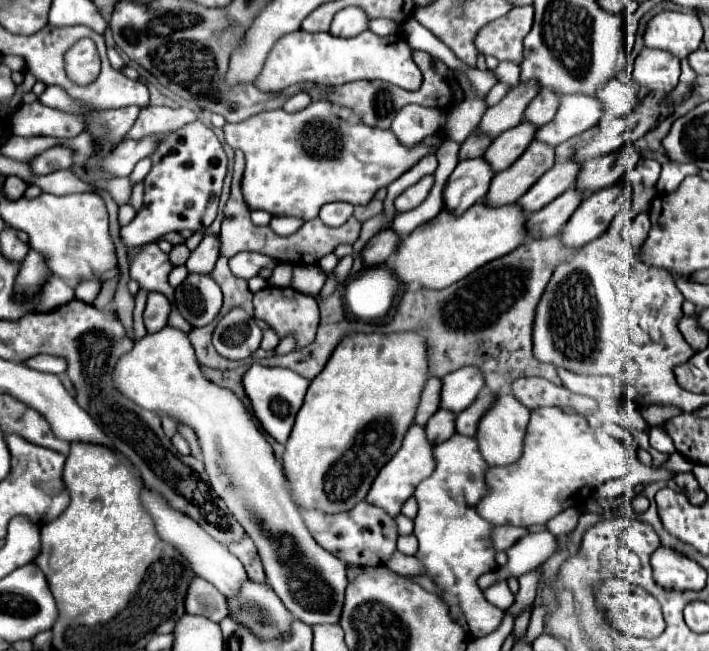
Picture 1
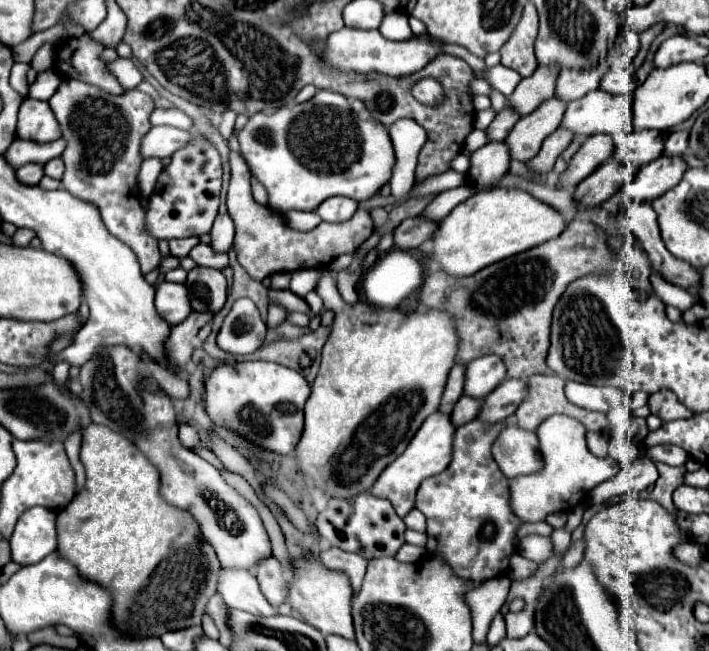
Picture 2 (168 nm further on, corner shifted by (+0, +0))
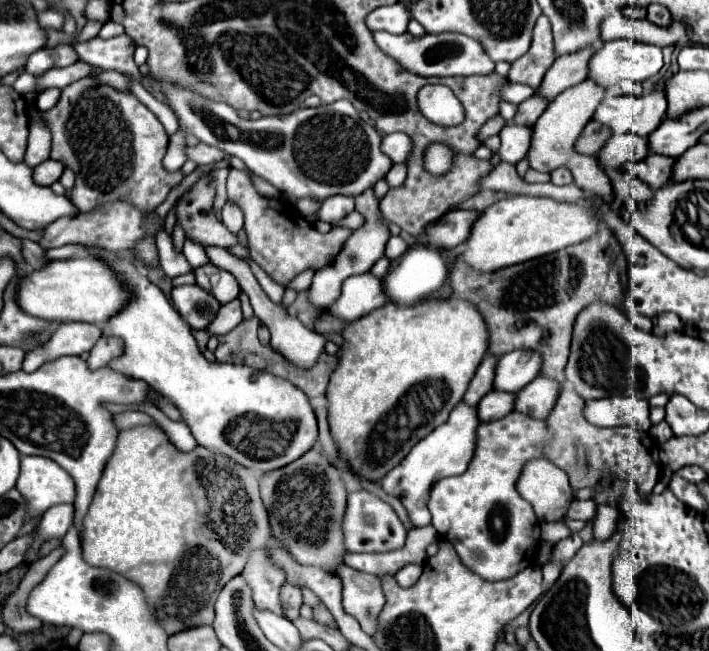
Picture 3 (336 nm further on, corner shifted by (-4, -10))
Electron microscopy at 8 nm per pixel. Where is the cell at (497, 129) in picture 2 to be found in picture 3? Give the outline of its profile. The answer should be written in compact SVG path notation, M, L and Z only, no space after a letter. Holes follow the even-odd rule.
M536 92L534 96L530 96L528 100L524 100L524 102L520 104L514 122L516 122L516 124L532 126L532 124L542 116L542 112L546 110L546 106L548 106L548 100L542 98L542 96Z

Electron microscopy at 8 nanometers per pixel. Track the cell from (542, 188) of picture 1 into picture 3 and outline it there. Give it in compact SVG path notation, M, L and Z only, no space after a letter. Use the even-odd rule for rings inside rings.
M622 134L612 136L606 142L606 148L598 152L598 160L602 168L610 166L626 166L630 162L644 160L648 156L648 138L642 138L638 134Z

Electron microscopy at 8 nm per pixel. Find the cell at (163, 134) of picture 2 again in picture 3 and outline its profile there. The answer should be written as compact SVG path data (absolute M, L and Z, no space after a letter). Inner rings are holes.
M198 144L194 148L188 148L186 152L188 152L188 158L194 160L196 164L210 164L210 162L218 162L218 160L228 158L228 154L224 150L208 146L208 144Z

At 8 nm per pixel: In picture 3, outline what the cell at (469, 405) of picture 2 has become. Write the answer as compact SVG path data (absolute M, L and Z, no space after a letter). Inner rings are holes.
M502 390L488 392L478 404L480 420L482 422L500 420L502 416L506 416L514 410L514 400L516 400L516 394L510 394L510 392L502 392Z

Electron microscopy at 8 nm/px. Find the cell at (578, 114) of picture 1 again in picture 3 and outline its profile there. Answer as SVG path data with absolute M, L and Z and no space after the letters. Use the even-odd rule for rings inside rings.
M654 90L642 96L606 96L598 106L594 120L606 124L614 134L634 132L648 136L658 128L666 114L666 92Z

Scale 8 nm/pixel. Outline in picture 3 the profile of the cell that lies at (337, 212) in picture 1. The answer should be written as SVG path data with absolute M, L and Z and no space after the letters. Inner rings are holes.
M336 194L336 196L330 196L322 202L322 208L318 212L318 220L332 224L332 222L344 218L352 210L354 210L354 198L344 196L344 194Z

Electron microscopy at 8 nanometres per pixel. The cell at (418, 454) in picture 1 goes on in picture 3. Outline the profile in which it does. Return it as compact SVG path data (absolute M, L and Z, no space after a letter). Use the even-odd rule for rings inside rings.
M466 402L456 404L456 408L450 412L450 418L434 428L434 432L430 432L428 436L424 436L406 456L406 460L402 460L402 464L398 464L396 468L392 468L384 478L382 478L382 488L400 498L404 508L408 510L410 520L416 526L428 526L430 524L430 512L428 512L428 498L430 498L430 490L432 486L448 476L456 476L466 472L472 456L474 456L474 446L476 446L476 428L480 424L478 418L478 410L476 406L470 406Z

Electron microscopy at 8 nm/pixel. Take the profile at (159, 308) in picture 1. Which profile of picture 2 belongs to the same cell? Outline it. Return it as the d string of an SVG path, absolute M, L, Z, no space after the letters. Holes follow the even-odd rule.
M162 282L156 288L156 312L160 318L164 318L168 324L178 324L186 320L190 314L190 300L186 298L184 284L174 282Z

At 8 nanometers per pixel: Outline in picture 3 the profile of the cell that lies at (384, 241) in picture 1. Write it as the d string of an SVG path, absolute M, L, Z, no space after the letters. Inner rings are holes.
M450 210L446 216L442 216L442 220L438 220L438 224L432 224L426 230L426 236L422 240L436 248L454 248L470 236L470 230L478 216L480 212L476 210Z

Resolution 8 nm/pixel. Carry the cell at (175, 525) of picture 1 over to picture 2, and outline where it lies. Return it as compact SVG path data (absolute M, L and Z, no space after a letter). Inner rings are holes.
M220 568L218 594L230 608L246 610L258 616L274 616L276 610L258 588L256 576L244 568Z

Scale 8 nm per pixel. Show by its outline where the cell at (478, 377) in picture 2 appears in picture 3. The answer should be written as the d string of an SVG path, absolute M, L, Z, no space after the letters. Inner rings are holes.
M512 350L500 356L496 366L494 388L518 394L530 384L542 368L542 356L536 350Z

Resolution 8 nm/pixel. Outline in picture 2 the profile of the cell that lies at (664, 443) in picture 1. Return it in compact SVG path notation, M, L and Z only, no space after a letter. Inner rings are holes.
M656 445L647 448L647 455L652 460L670 464L670 466L682 466L688 460L686 450L676 445Z

